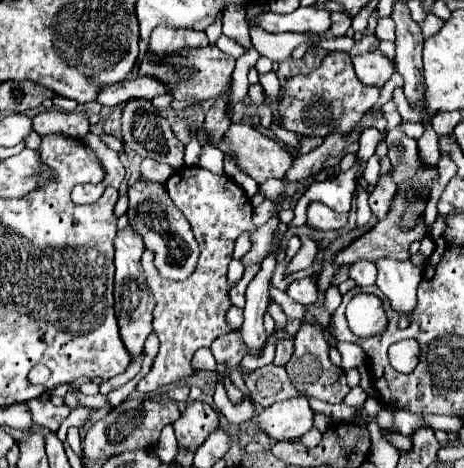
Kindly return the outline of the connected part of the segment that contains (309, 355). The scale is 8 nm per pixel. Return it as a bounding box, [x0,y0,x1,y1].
[287,323,349,403]

